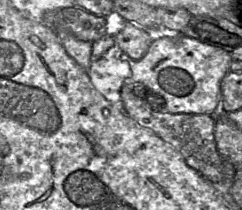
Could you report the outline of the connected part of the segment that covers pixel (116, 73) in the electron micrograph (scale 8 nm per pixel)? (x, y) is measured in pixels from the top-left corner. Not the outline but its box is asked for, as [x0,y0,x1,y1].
[88,43,131,109]

